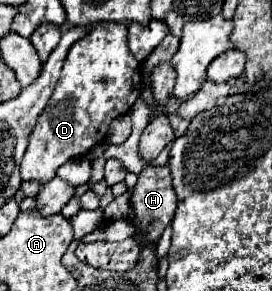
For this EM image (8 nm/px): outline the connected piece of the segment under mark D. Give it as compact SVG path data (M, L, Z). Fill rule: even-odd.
M98 23L92 31L88 31L82 39L78 39L64 61L60 79L54 87L54 93L46 105L46 109L38 115L38 121L30 133L28 149L20 163L22 181L38 181L48 183L56 177L56 169L70 159L86 155L94 145L102 143L108 137L108 129L112 119L130 111L134 101L140 97L142 79L140 79L140 63L132 57L126 47L126 25L124 23Z

